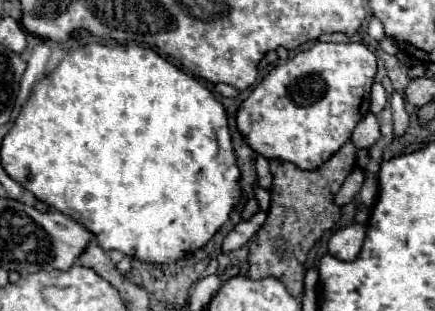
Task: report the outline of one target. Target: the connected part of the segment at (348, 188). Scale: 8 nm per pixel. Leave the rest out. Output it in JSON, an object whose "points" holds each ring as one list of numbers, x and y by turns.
{"points":[[355,167,355,169,353,169,353,173,351,173,351,175,347,177,347,181,343,183,341,191,335,195,335,203,337,203,337,205,345,205,345,203,353,201,353,199,357,197,357,193,361,191,363,179,365,179,363,171,361,171,359,167]]}

